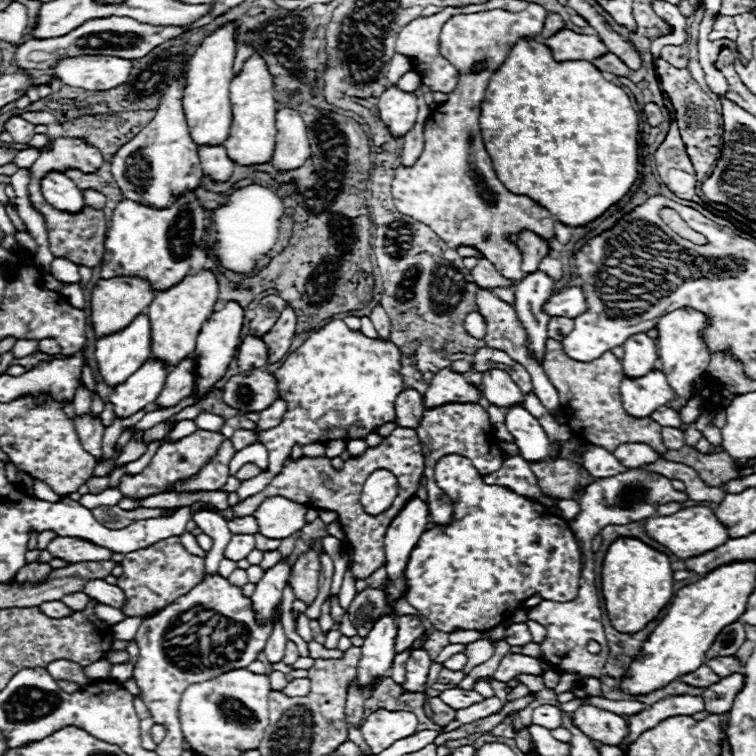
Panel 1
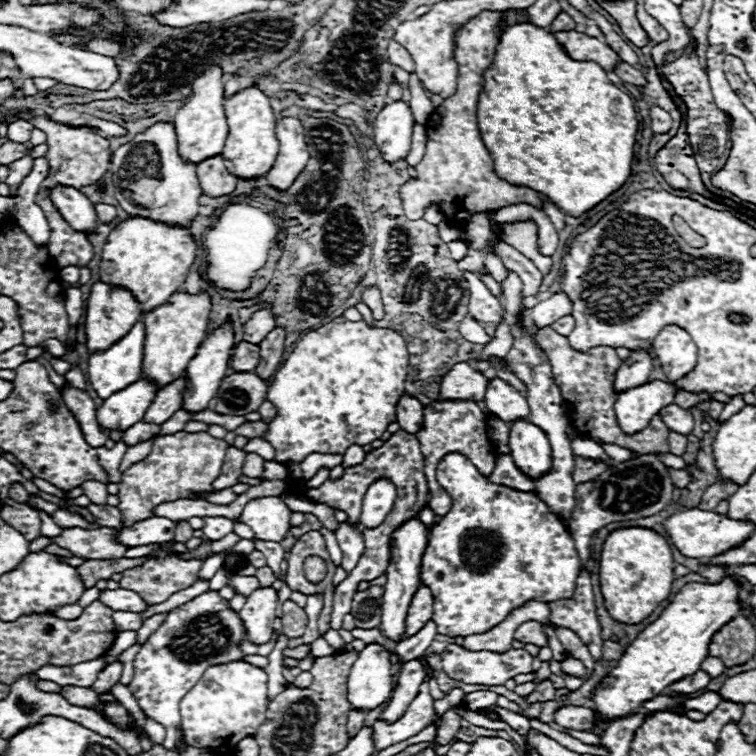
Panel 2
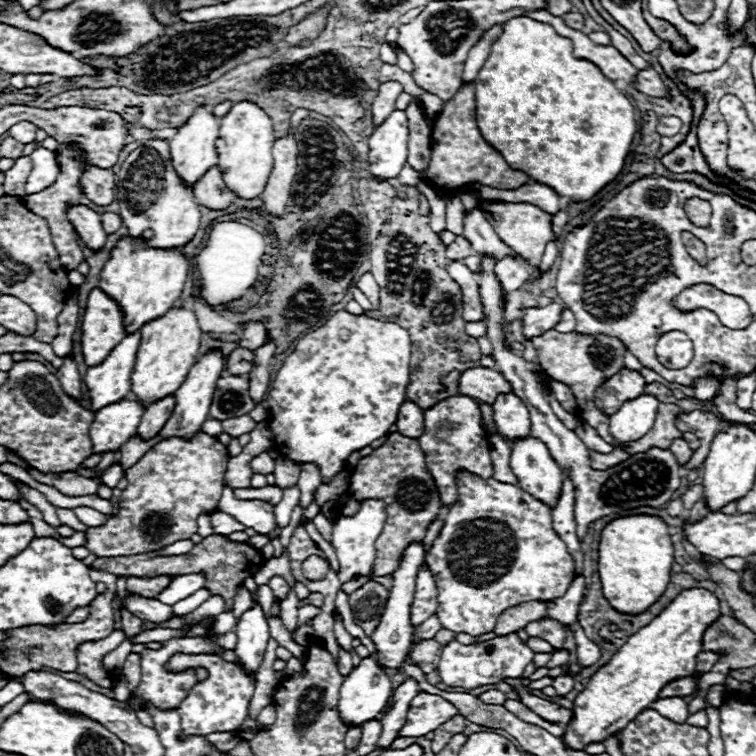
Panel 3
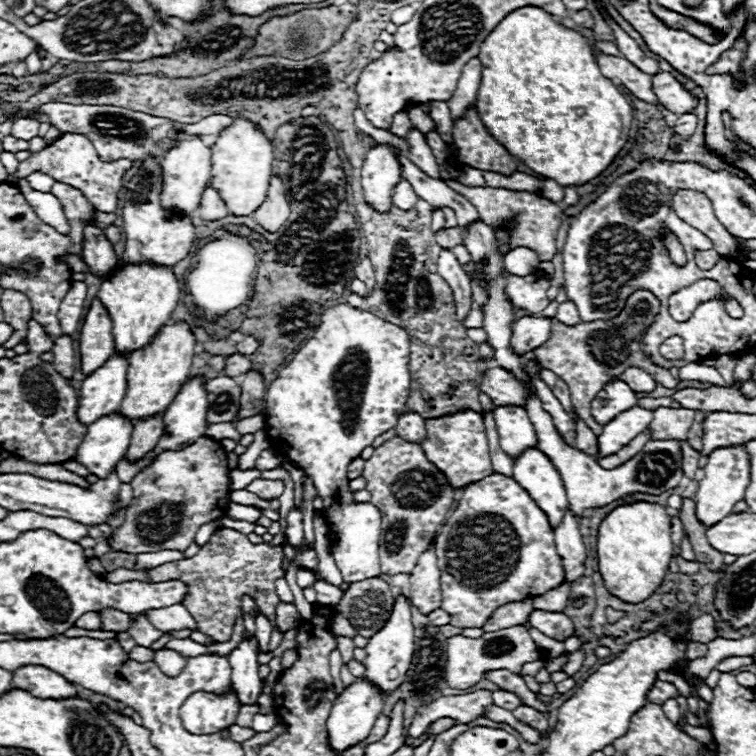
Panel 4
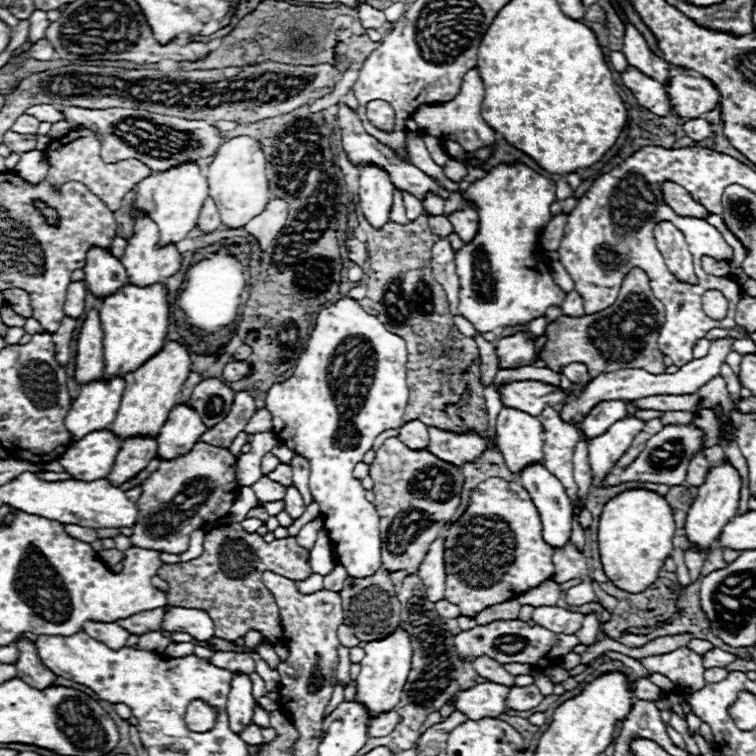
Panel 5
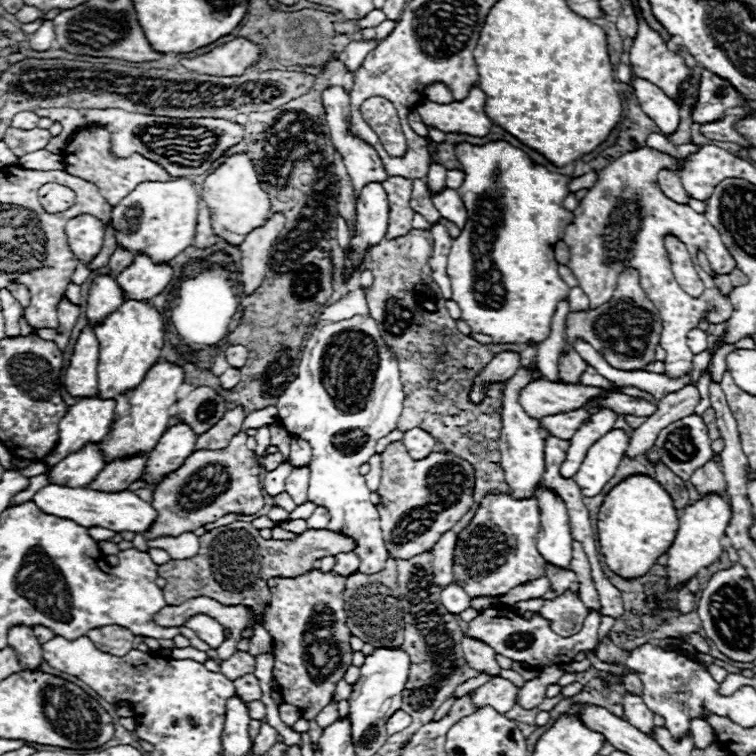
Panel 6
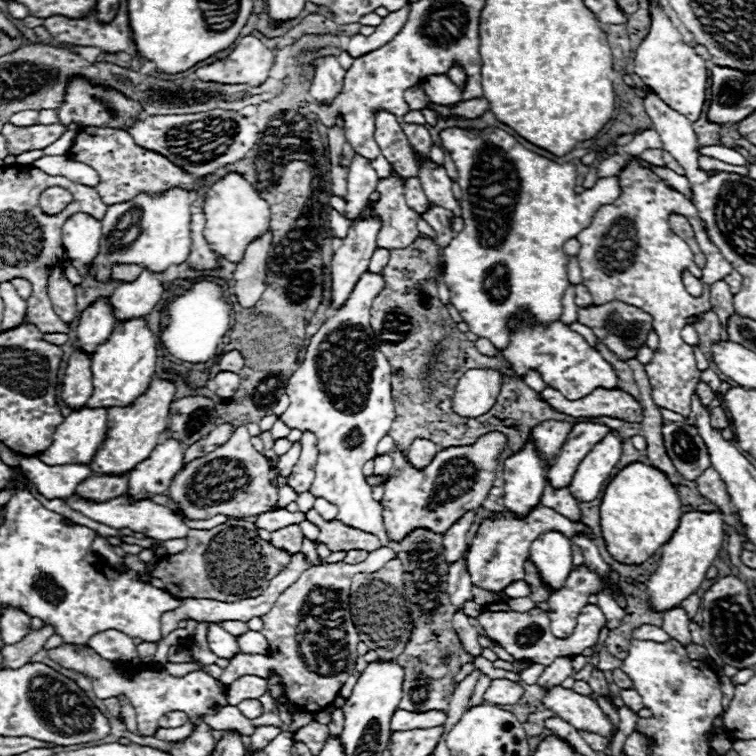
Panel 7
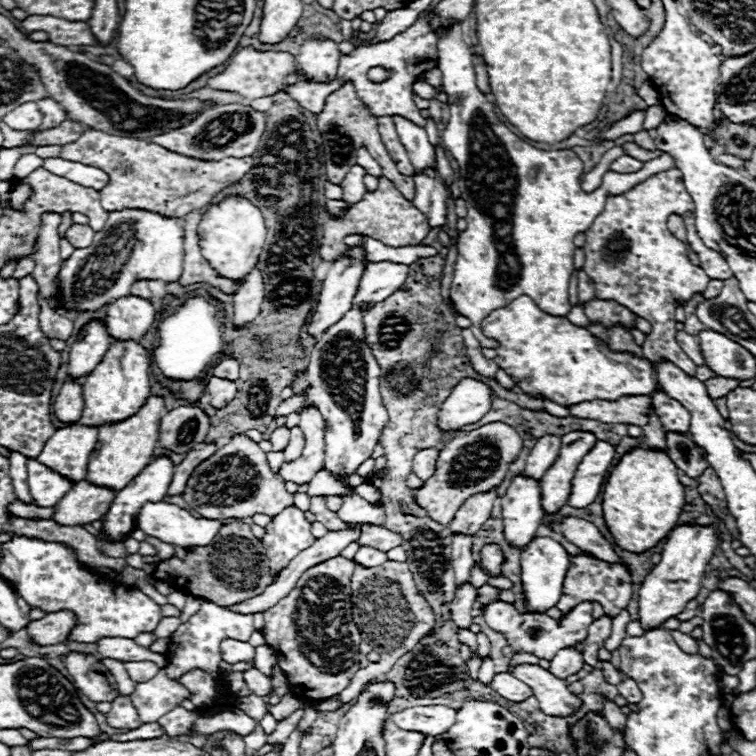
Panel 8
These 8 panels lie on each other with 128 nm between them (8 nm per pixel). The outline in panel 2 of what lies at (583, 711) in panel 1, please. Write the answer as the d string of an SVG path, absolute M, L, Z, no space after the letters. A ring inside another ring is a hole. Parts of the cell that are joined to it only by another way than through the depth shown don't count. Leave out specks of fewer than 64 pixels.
M562 706L556 712L556 724L560 724L562 728L574 728L574 730L586 730L592 732L596 736L602 736L608 722L594 712L592 708L586 706Z

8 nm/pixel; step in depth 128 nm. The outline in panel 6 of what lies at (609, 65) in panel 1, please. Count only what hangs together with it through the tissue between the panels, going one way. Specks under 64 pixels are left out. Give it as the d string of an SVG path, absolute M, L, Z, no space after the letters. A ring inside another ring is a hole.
M704 70L698 86L698 100L692 106L692 120L704 124L708 120L720 120L726 108L736 108L744 104L744 96L740 96L728 80L718 78L716 74Z

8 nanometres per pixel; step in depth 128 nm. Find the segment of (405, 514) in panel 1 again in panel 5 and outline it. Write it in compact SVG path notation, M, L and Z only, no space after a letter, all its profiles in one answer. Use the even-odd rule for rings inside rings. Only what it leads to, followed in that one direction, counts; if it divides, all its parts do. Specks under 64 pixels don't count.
M396 628L386 638L368 642L364 646L364 652L366 652L366 656L360 662L362 670L360 670L360 676L356 678L356 684L358 684L356 700L364 702L370 716L376 716L380 712L392 710L400 702L400 694L402 694L404 684L406 684L406 678L410 672L410 660L412 660L410 636L404 628Z

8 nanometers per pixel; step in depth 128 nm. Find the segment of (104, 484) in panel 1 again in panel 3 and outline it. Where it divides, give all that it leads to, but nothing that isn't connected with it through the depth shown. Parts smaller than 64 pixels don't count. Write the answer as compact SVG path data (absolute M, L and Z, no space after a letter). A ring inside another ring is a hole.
M30 468L30 474L34 476L34 480L54 486L58 488L62 494L66 496L90 496L90 494L98 494L98 484L90 478L84 476L76 476L76 474L68 474L68 476L48 476L42 472L36 472L34 468Z

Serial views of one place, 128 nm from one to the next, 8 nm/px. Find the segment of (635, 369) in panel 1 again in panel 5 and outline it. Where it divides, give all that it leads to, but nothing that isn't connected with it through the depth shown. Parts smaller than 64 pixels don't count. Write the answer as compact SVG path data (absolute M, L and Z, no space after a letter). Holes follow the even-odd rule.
M606 400L606 402L598 402L590 412L588 416L584 418L584 424L582 424L582 430L588 438L594 438L598 436L600 432L606 432L616 420L620 420L620 416L626 416L628 408L628 402L624 400Z

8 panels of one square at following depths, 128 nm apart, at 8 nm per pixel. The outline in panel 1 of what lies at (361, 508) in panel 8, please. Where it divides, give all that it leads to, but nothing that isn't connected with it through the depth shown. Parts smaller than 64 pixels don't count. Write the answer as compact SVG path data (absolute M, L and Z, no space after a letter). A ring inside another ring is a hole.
M332 320L314 332L300 348L288 354L282 368L274 372L280 384L280 398L288 402L284 422L260 432L260 442L268 448L268 470L256 478L244 480L236 494L242 500L262 492L272 476L280 472L284 458L294 444L328 442L336 438L366 438L376 426L394 422L394 400L402 390L400 350L392 342L366 338L350 330L342 320ZM236 430L234 436L230 438L234 450L242 450L242 448L246 448L246 446L252 444L254 440L256 440L256 436L254 436L254 432L250 432L250 430ZM379 469L366 480L360 497L364 510L372 516L384 512L396 498L396 477L388 470ZM348 570L348 572L346 572L346 576L344 576L344 580L338 594L340 606L347 610L356 594L357 591L354 586L353 576L352 573L350 573L350 570Z

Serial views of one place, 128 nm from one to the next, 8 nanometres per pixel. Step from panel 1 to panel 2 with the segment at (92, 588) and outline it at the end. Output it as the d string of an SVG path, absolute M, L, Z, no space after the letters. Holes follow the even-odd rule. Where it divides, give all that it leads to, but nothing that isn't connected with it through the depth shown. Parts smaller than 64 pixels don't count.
M118 588L118 590L102 590L100 592L100 600L104 604L108 604L108 608L112 608L114 612L116 610L142 612L142 610L148 608L148 604L144 604L144 600L136 592L124 590L124 588Z

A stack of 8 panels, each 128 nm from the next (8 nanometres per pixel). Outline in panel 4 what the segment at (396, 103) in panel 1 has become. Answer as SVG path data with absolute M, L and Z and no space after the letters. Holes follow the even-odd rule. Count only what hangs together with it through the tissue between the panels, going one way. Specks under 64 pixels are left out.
M398 112L398 114L392 118L392 126L388 128L388 132L394 134L394 136L400 136L400 138L406 138L408 130L410 130L408 112ZM374 144L366 152L366 160L362 166L362 188L366 202L386 212L392 204L394 186L400 182L400 160L402 150L392 144Z

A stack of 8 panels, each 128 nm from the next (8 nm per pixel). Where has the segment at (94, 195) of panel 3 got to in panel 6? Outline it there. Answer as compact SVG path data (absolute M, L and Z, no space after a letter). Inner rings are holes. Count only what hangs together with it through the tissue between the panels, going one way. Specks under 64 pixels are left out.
M84 126L76 134L72 134L68 146L62 150L62 158L66 164L66 172L72 176L78 176L82 180L88 180L100 188L100 194L108 200L110 206L116 206L128 192L136 188L136 184L144 180L168 180L168 172L164 172L158 164L152 164L152 160L132 154L128 158L112 158L110 156L110 132L98 126Z

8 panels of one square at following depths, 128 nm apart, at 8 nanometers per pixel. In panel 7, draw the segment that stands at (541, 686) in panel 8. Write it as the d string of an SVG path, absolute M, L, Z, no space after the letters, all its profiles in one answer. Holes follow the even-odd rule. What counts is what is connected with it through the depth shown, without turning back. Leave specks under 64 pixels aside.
M562 686L548 690L544 696L544 706L554 710L560 718L578 730L588 730L604 738L614 738L618 732L618 728L614 728L594 698L576 694L574 690Z

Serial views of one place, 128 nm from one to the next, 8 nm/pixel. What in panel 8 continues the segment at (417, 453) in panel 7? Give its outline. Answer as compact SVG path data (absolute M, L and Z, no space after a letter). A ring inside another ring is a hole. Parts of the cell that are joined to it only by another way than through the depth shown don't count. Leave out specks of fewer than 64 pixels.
M424 448L420 450L416 456L414 456L414 462L412 462L412 472L426 480L428 476L434 474L436 470L436 460L438 460L438 450L436 448Z

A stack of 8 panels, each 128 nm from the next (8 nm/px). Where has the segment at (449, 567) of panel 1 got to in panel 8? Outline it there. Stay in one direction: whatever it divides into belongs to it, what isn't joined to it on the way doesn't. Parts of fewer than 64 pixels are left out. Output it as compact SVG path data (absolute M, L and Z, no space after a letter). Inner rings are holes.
M574 516L560 518L560 520L552 522L552 530L556 534L562 534L568 542L576 544L584 552L590 552L604 562L620 562L620 558L616 556L616 552L610 546L610 542L598 532L598 528L582 518L574 518ZM486 544L480 550L480 568L486 576L502 576L502 564L504 564L504 552L498 544Z

